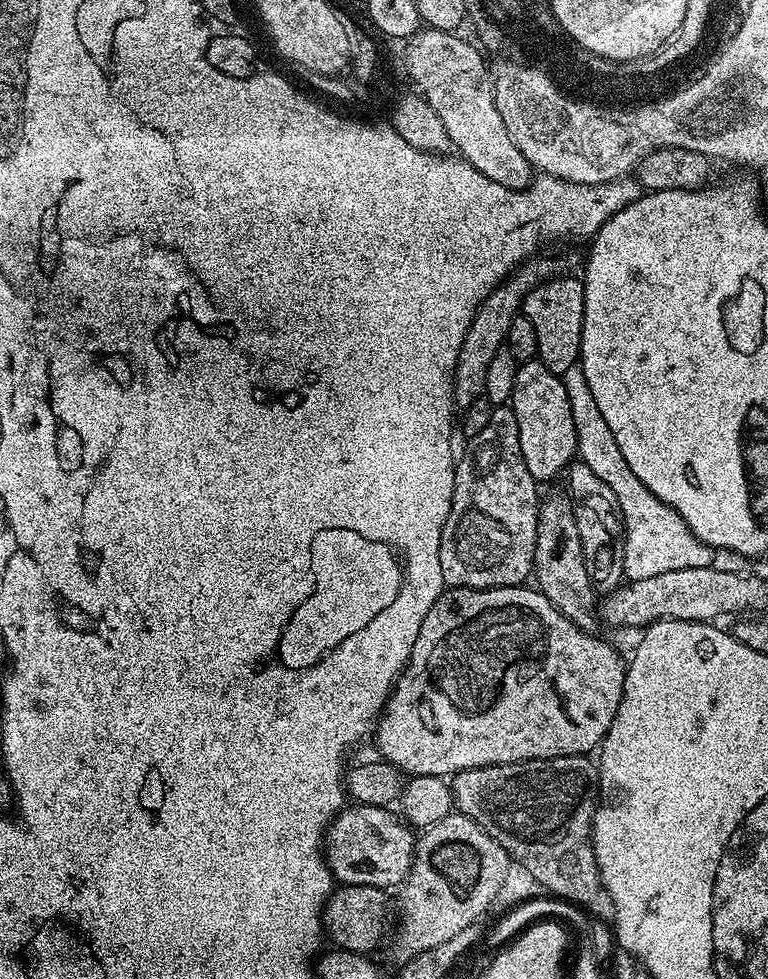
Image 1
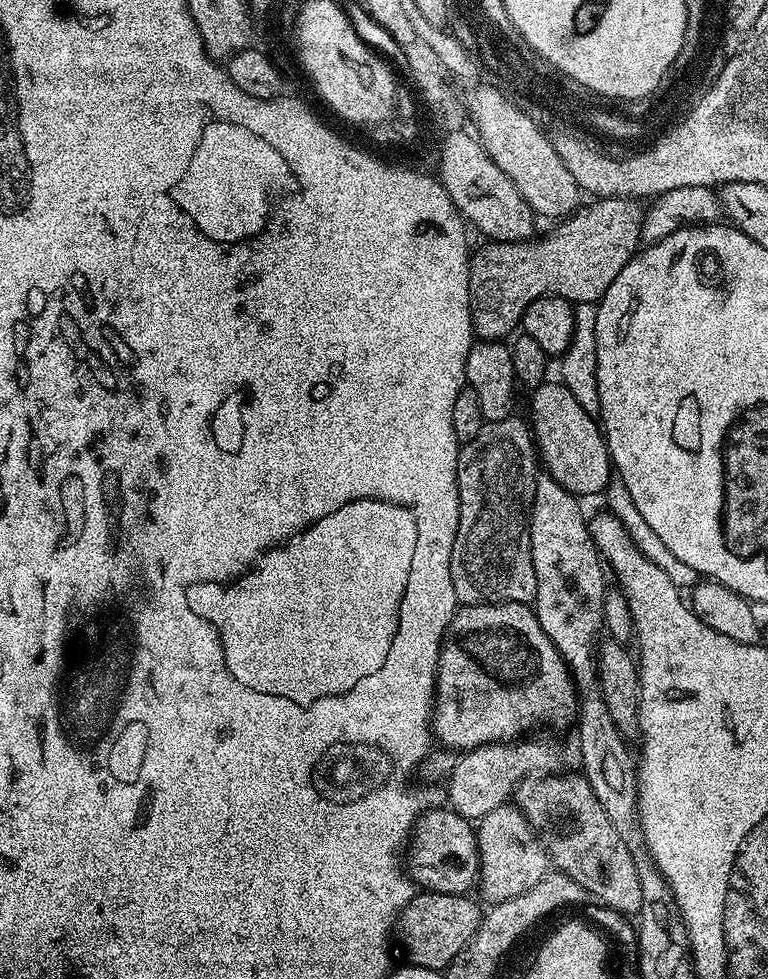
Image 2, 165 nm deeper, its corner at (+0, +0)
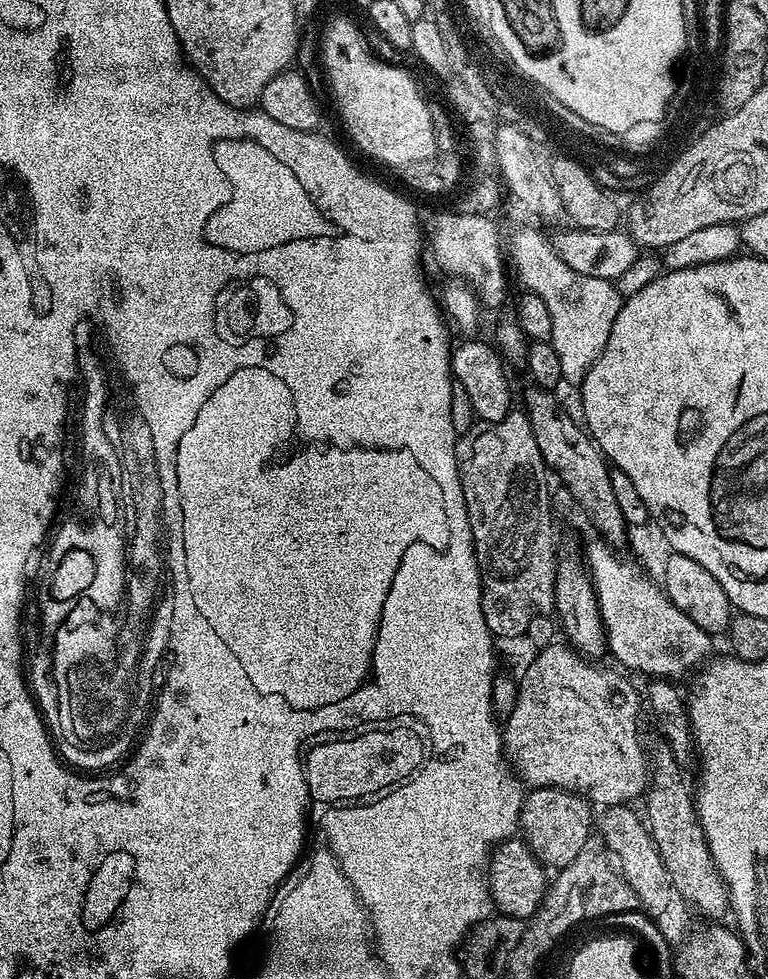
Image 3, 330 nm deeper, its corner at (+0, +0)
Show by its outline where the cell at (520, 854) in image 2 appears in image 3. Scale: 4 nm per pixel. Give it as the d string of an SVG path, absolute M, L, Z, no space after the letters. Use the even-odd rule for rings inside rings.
M532 788L524 797L519 831L524 843L541 864L559 870L574 862L574 858L578 858L578 850L588 845L594 832L592 811L593 805L576 792L567 792L561 788Z

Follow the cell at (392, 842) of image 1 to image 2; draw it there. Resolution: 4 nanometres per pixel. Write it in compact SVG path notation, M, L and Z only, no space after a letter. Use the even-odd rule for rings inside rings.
M444 808L425 810L416 820L414 835L406 852L406 871L421 889L462 896L471 893L480 878L480 851L476 845L476 829L473 821Z

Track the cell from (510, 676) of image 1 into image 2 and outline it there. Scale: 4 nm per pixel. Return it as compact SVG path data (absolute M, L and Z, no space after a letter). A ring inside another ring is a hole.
M506 602L505 604L466 604L457 607L456 613L452 615L452 620L444 632L444 640L440 643L438 666L436 667L436 699L432 705L432 715L430 717L432 735L445 749L467 750L469 748L481 748L487 744L515 742L525 734L531 733L528 732L531 728L540 728L543 724L548 728L564 728L571 720L573 723L577 716L576 684L572 680L572 675L568 672L562 654L558 654L554 642L550 642L546 630L542 630L535 611L529 605Z

